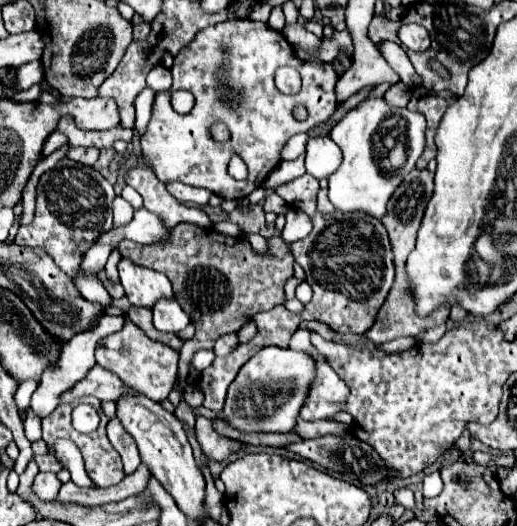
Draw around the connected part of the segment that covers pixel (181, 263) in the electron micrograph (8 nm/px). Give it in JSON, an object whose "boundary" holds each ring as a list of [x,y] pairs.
{"boundary":[[[178,224],[172,228],[172,240],[168,244],[152,244],[152,246],[142,246],[134,244],[130,240],[122,240],[118,246],[118,252],[122,258],[130,258],[130,262],[140,264],[144,268],[162,272],[170,278],[176,300],[180,302],[182,310],[190,316],[192,324],[196,326],[196,334],[192,340],[188,340],[182,346],[180,352],[180,378],[188,376],[188,362],[194,356],[194,352],[202,348],[212,348],[214,342],[222,334],[234,334],[238,332],[248,320],[252,320],[254,314],[266,312],[278,304],[284,304],[284,282],[292,276],[292,264],[294,258],[288,250],[288,244],[282,238],[268,238],[268,250],[266,252],[256,252],[246,240],[224,236],[220,232],[214,232],[214,228],[200,228],[194,224]]]}

